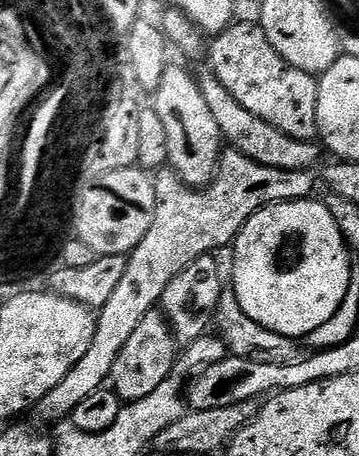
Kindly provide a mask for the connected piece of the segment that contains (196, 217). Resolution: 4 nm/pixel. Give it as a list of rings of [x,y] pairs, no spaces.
[[[232,149],[222,150],[217,174],[212,183],[204,189],[188,187],[172,169],[158,170],[153,181],[157,194],[155,221],[151,221],[151,229],[147,229],[147,237],[143,237],[143,241],[139,241],[137,248],[129,252],[127,273],[123,273],[115,293],[111,293],[111,301],[107,301],[107,305],[103,305],[96,312],[97,328],[95,337],[91,337],[91,349],[87,349],[87,353],[83,353],[83,361],[79,361],[79,365],[75,365],[71,373],[67,373],[67,377],[63,377],[63,381],[59,381],[59,385],[55,385],[55,389],[51,389],[51,393],[47,393],[47,397],[41,399],[35,408],[35,415],[45,423],[57,423],[60,419],[68,420],[74,409],[85,398],[91,397],[110,382],[115,361],[119,353],[123,353],[123,345],[131,341],[131,333],[139,329],[147,313],[155,310],[161,302],[167,285],[171,285],[171,281],[175,281],[175,277],[179,277],[179,273],[183,273],[183,269],[187,269],[191,261],[204,255],[213,255],[220,247],[228,248],[243,229],[246,221],[260,207],[270,207],[272,203],[289,203],[292,199],[310,198],[317,187],[315,176],[313,171],[271,169],[267,165],[259,165],[251,161],[251,157]]]

